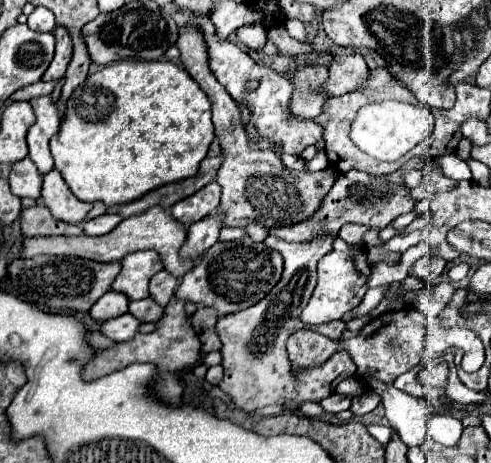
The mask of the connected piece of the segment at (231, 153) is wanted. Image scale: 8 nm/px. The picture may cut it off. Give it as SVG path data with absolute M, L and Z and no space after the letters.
M189 26L183 28L179 34L177 48L181 50L181 62L185 70L191 74L191 78L201 86L201 90L209 96L213 106L213 124L215 134L221 140L223 150L223 166L217 172L217 184L221 186L221 204L215 212L225 214L223 226L247 226L251 222L257 222L261 226L273 228L273 226L287 226L295 224L303 218L309 218L309 214L315 214L319 208L319 202L325 198L327 190L337 180L337 174L331 170L323 172L295 172L283 166L281 158L271 150L255 150L247 144L247 134L241 122L241 114L237 108L237 102L223 90L223 86L217 82L217 78L211 74L207 66L207 48L203 42L203 36L197 28Z

